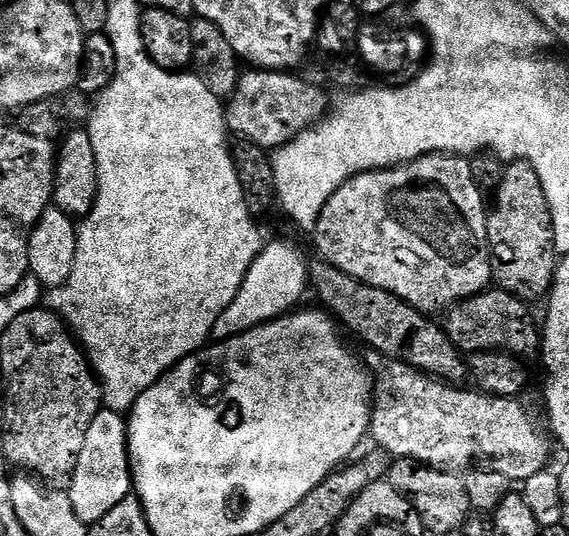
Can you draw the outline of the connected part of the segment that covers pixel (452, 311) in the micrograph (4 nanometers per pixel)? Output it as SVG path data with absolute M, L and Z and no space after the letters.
M492 286L447 309L448 321L443 321L442 327L454 346L464 354L498 352L515 358L532 356L535 352L537 355L542 348L542 332L537 321L536 324L532 321L528 308L531 308L529 301L519 300L514 294Z

